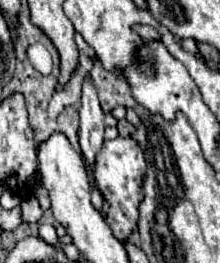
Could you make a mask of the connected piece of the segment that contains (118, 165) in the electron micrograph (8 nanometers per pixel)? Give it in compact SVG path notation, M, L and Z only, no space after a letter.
M116 137L112 141L104 141L104 145L98 151L96 161L94 161L94 181L96 181L98 191L110 205L110 209L106 213L106 221L108 221L110 229L114 231L116 239L120 239L120 241L126 241L138 227L136 225L138 207L144 199L144 189L142 189L144 177L146 177L146 159L144 159L144 153L142 153L138 141L134 141L132 137L128 137L128 139Z

